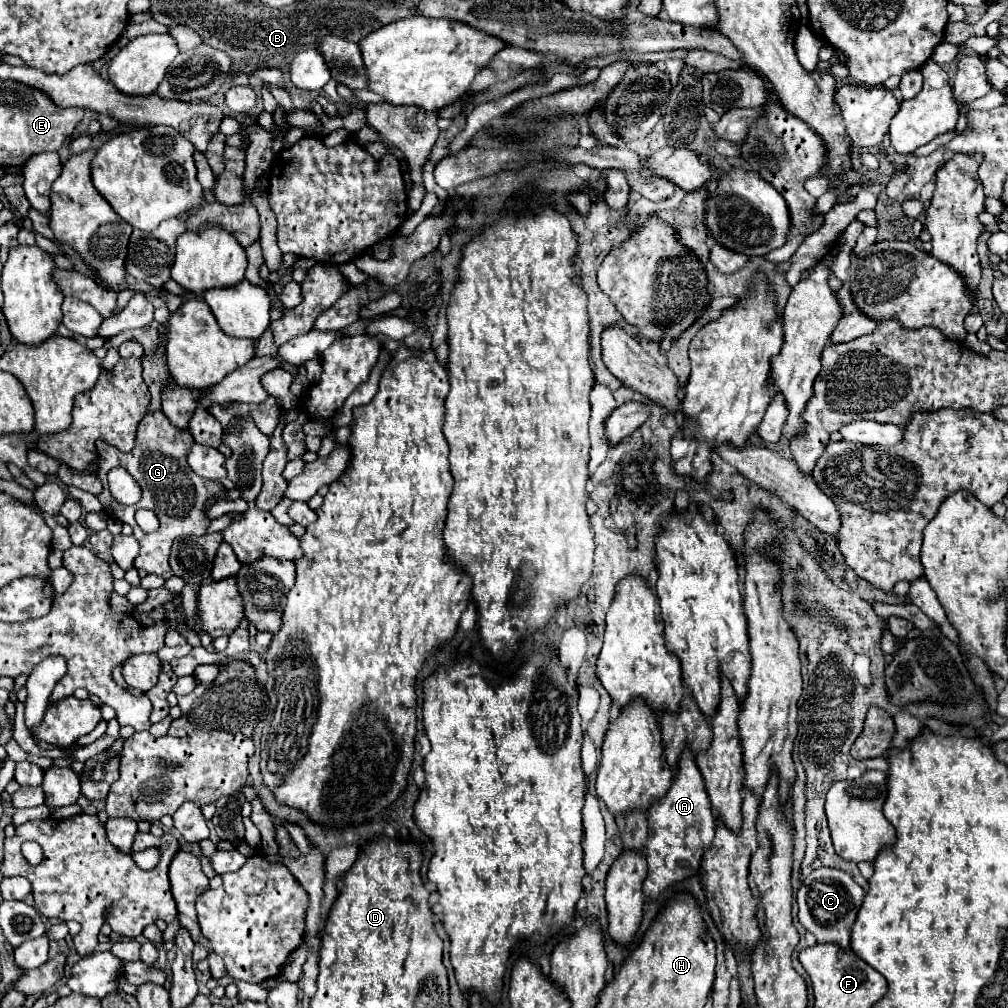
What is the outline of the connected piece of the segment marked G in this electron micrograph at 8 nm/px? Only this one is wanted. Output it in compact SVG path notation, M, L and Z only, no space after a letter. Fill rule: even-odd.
M150 411L148 415L142 417L142 421L138 425L138 435L136 435L136 447L130 453L122 453L122 457L118 457L118 449L108 445L106 441L102 441L102 439L96 441L96 451L102 459L100 461L100 481L104 483L104 491L98 495L98 499L104 507L104 511L112 519L118 519L122 523L132 525L134 537L140 543L140 553L134 561L134 567L144 569L148 573L154 573L162 579L172 577L168 557L170 557L170 547L172 547L174 539L180 535L204 535L206 527L208 527L208 519L206 519L202 507L210 497L214 497L216 493L220 493L224 489L222 485L216 485L216 483L212 485L210 481L198 477L188 467L186 453L192 443L194 443L194 439L190 437L190 431L172 425L162 411ZM116 465L124 467L142 489L142 499L134 505L134 509L152 509L158 515L160 529L156 533L140 531L140 527L134 521L134 513L128 513L130 507L120 505L110 495L110 489L106 485L106 475Z

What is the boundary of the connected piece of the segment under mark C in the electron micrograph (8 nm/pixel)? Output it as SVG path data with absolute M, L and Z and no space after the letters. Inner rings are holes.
M818 867L806 877L798 891L798 919L806 927L806 931L814 933L818 943L832 941L840 947L848 947L850 929L862 907L864 895L866 891L852 879L852 875L834 867Z

